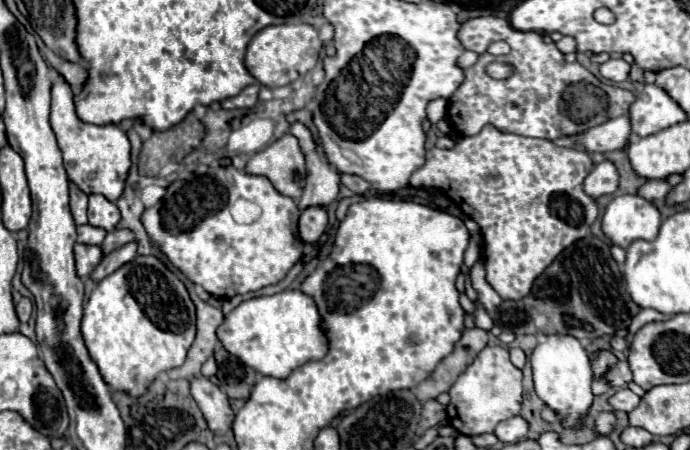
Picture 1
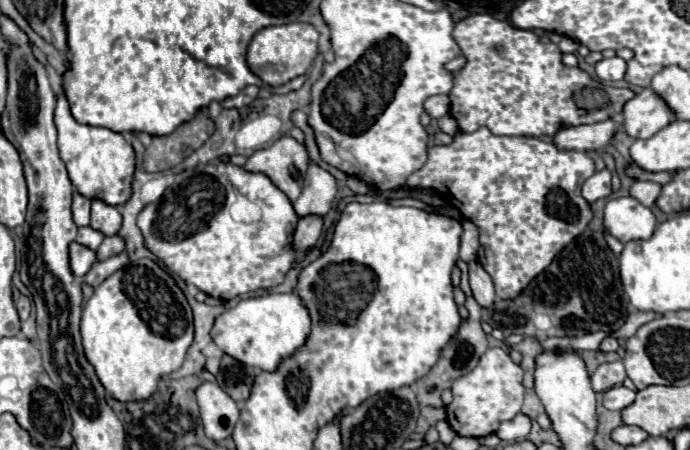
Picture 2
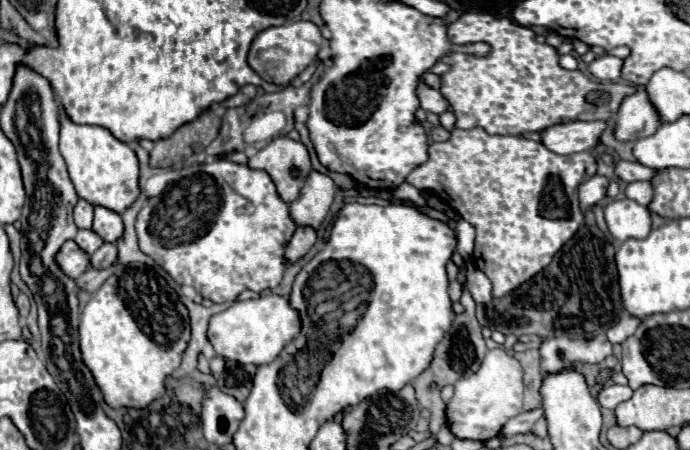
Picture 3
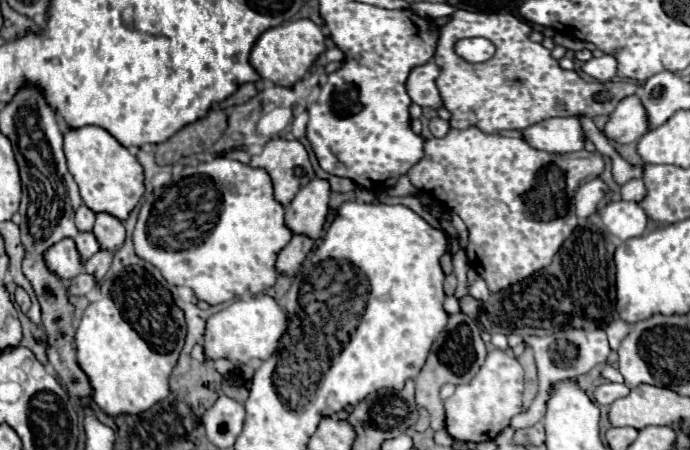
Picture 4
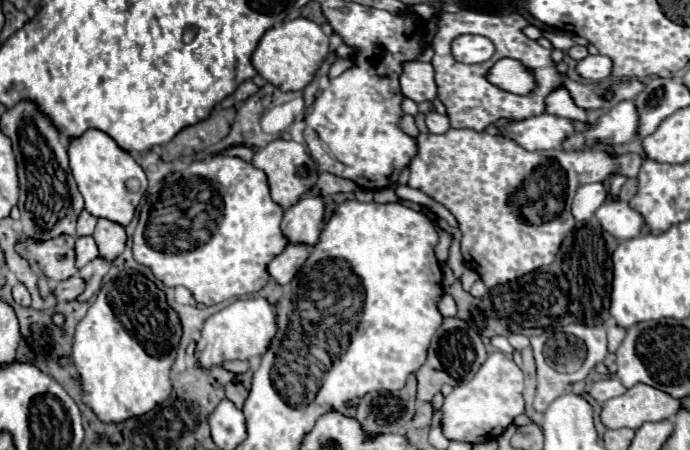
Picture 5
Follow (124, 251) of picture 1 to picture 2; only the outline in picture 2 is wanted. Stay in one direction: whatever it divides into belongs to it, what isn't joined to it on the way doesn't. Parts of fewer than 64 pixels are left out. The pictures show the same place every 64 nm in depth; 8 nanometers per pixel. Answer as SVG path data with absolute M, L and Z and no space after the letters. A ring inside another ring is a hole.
M120 252L120 254L116 254L116 256L110 256L108 260L96 262L82 280L84 280L86 284L90 284L92 288L98 288L112 272L120 270L124 264L128 264L128 254L126 254L126 252Z

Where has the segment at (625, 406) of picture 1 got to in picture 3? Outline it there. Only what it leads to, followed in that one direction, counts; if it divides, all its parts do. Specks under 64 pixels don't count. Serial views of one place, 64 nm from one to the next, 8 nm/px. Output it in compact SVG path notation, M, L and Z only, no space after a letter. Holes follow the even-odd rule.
M610 384L610 386L604 386L604 388L600 390L600 394L598 394L598 402L600 402L600 406L614 410L620 402L630 400L632 394L634 394L634 390L632 390L630 386Z

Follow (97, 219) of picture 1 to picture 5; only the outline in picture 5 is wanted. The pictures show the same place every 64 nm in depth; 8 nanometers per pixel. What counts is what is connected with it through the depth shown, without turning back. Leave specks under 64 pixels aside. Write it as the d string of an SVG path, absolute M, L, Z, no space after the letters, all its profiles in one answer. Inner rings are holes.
M98 220L94 240L98 244L100 256L106 260L114 260L118 254L122 254L124 246L126 246L124 226L120 226L112 220Z

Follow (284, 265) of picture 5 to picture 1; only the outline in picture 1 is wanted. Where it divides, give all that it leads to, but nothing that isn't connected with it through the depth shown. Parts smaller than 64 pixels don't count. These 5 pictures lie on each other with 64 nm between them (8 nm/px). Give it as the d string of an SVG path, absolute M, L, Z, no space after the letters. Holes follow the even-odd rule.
M312 206L312 208L304 208L302 216L300 216L300 238L304 242L318 242L318 238L322 236L322 232L326 230L328 224L328 212L322 206Z

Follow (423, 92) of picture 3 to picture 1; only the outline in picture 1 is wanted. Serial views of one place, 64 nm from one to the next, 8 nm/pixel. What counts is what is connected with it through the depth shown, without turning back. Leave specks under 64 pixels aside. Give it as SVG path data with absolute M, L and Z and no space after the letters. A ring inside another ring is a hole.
M434 100L428 104L428 120L436 124L446 114L446 100Z

